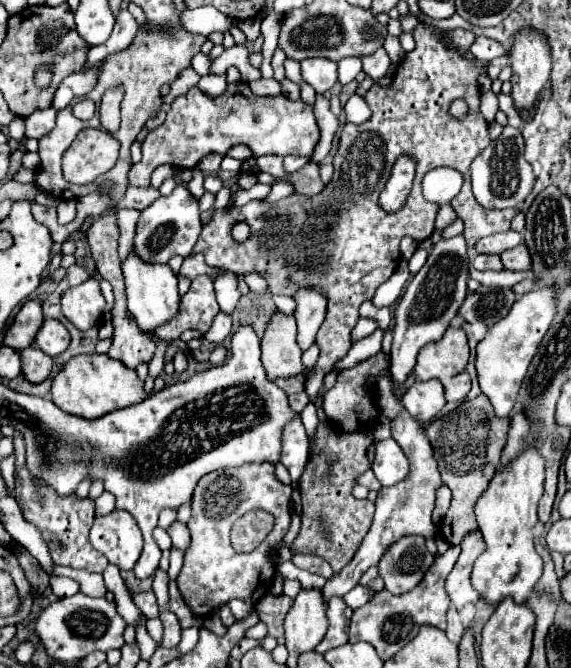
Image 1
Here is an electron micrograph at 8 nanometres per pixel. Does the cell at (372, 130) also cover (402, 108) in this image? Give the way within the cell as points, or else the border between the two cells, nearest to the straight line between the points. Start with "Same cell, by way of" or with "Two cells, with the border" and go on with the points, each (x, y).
Same cell, by way of (378, 110), (387, 105)

